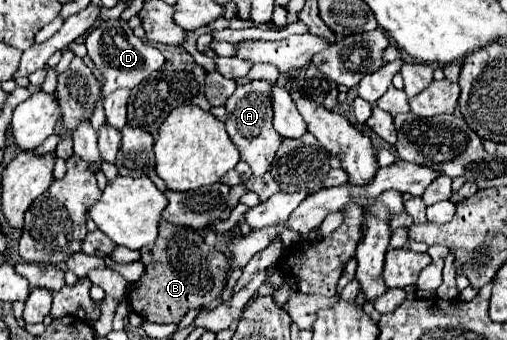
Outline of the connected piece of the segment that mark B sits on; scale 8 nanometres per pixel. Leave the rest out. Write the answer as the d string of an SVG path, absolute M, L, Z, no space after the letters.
M160 220L160 226L158 226L158 238L156 242L152 242L150 246L142 246L138 252L140 252L140 262L144 264L146 272L144 276L130 284L128 286L128 302L132 306L132 310L142 316L144 320L148 322L154 322L154 324L178 324L184 314L190 310L190 308L204 308L208 306L210 302L214 302L218 298L218 294L222 292L222 284L228 276L228 270L226 270L226 256L218 250L212 250L206 246L202 234L194 228L188 228L188 226L174 226L166 220Z

